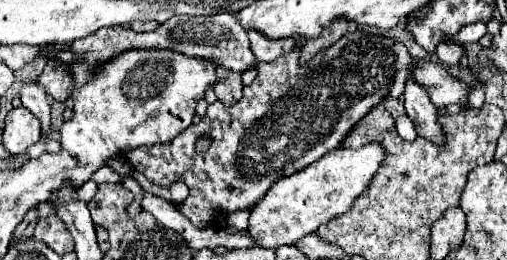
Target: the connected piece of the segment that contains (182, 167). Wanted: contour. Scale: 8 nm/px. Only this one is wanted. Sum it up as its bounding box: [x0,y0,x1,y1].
[122,30,468,228]

